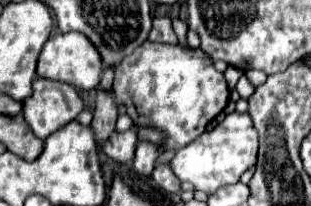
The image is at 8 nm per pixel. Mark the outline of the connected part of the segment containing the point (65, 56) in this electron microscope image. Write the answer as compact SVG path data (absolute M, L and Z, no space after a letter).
M58 33L52 35L38 59L38 69L36 75L42 79L52 79L52 81L62 81L70 83L78 89L90 91L100 83L100 73L102 73L102 61L98 61L98 51L82 33Z

